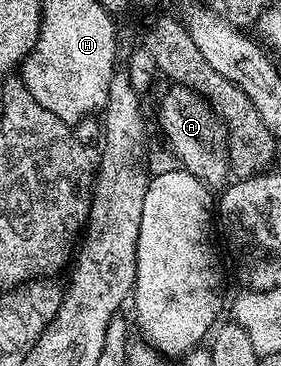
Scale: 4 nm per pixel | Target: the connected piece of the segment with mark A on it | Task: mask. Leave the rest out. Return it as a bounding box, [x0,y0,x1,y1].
[158,85,228,185]

